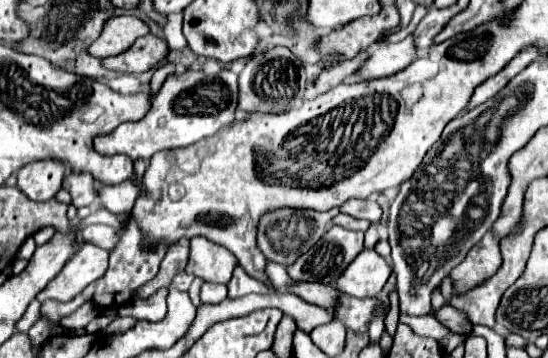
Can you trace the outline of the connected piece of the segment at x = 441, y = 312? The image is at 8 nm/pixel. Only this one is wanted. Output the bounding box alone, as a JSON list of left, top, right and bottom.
[431,304,471,334]

